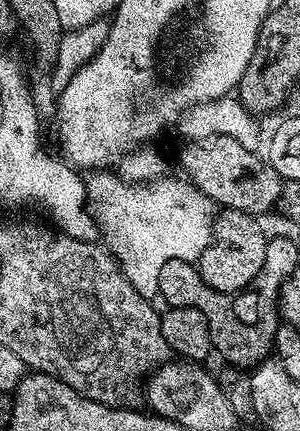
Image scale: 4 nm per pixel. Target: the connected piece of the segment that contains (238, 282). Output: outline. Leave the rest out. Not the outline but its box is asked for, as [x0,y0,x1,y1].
[198,208,269,294]

